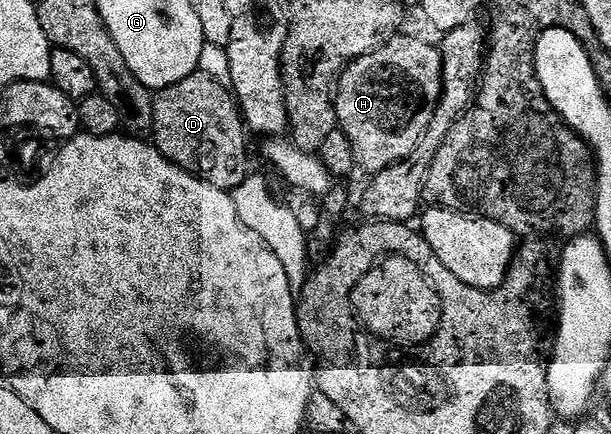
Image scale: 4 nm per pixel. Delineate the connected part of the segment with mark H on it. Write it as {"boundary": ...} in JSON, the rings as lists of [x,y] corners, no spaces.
{"boundary":[[[397,36],[374,52],[354,60],[340,74],[334,86],[336,104],[336,121],[338,128],[350,140],[350,148],[354,150],[356,170],[365,170],[368,176],[390,168],[394,163],[408,158],[410,152],[422,140],[426,128],[440,102],[442,84],[442,64],[439,49],[420,38],[404,38]]]}

